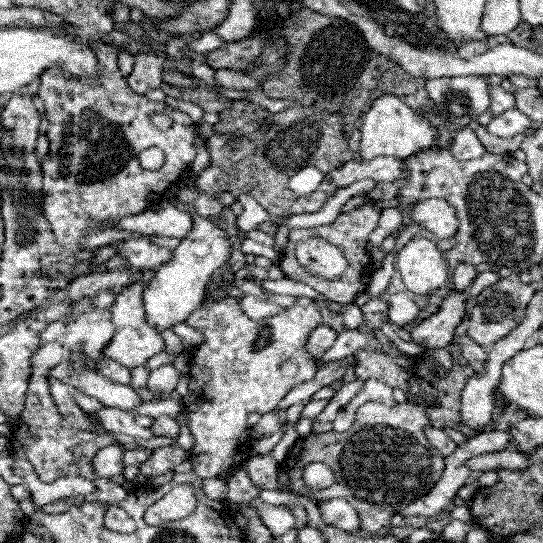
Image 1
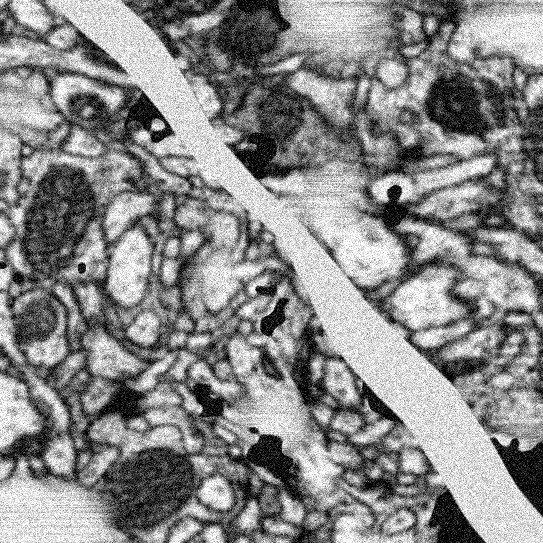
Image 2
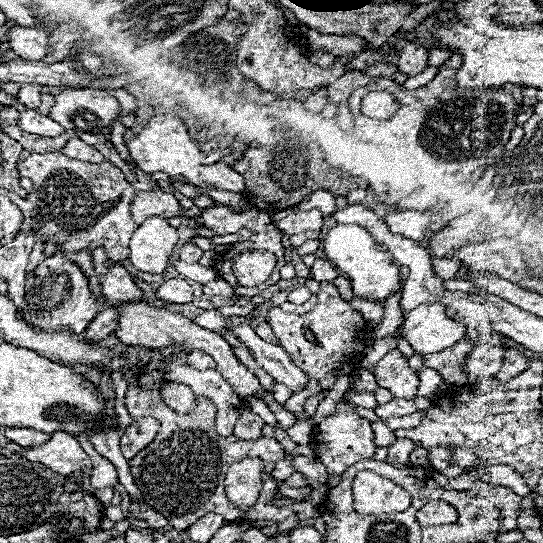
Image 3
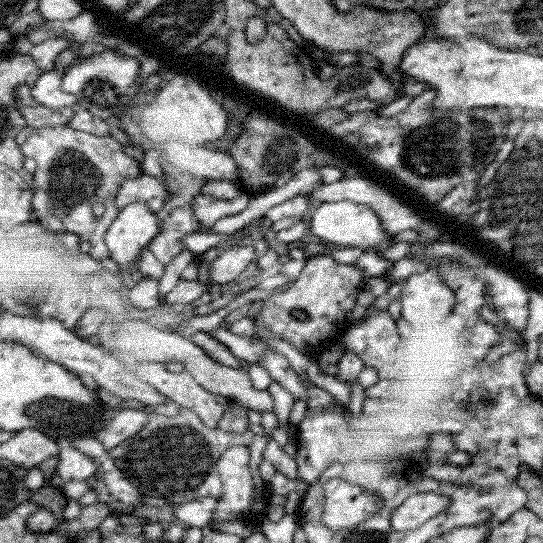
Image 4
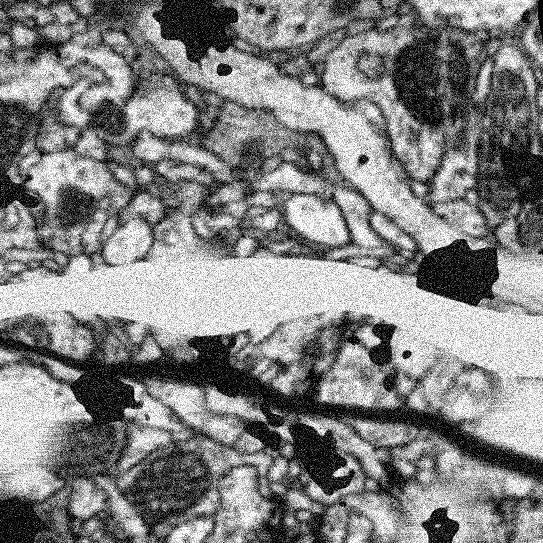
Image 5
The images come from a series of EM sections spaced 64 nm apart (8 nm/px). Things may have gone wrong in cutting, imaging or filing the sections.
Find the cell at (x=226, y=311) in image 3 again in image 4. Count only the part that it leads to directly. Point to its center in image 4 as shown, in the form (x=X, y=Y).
(x=210, y=308)

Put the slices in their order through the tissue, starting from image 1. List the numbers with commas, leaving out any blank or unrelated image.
1, 2, 3, 4, 5

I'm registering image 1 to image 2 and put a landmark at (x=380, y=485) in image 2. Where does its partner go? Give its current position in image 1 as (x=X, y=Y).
(x=139, y=485)

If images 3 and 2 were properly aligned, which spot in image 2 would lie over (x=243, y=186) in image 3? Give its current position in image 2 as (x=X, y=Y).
(x=238, y=142)

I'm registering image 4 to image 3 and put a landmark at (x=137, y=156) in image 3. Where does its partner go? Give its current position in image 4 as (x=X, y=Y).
(x=147, y=122)

